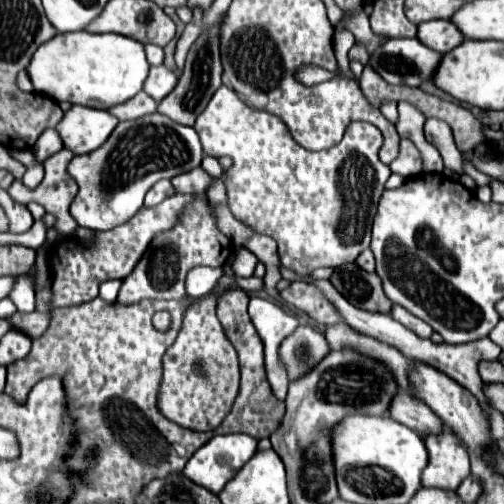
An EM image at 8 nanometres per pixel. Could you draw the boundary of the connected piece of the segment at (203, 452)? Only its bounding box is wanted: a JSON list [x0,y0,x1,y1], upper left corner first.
[181,434,257,494]

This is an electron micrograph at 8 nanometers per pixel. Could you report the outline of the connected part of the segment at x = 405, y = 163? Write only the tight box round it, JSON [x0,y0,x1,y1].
[389,140,423,178]

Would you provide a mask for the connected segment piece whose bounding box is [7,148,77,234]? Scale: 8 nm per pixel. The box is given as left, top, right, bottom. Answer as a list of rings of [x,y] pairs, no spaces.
[[[65,148],[59,154],[53,154],[51,158],[47,158],[45,160],[45,178],[35,190],[25,188],[21,180],[17,179],[7,190],[15,202],[25,205],[31,200],[39,202],[49,214],[57,218],[55,228],[63,234],[73,232],[77,226],[69,214],[71,200],[77,194],[77,182],[67,172],[67,164],[71,162],[71,158],[73,158],[73,152]]]

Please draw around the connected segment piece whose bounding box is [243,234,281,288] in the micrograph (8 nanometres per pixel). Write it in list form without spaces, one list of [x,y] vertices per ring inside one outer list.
[[[257,234],[257,236],[251,236],[247,240],[247,244],[243,244],[243,248],[253,252],[257,256],[257,260],[265,264],[265,268],[267,268],[267,274],[263,278],[265,288],[275,288],[275,284],[281,280],[279,258],[277,258],[277,244],[269,236],[259,236]]]

